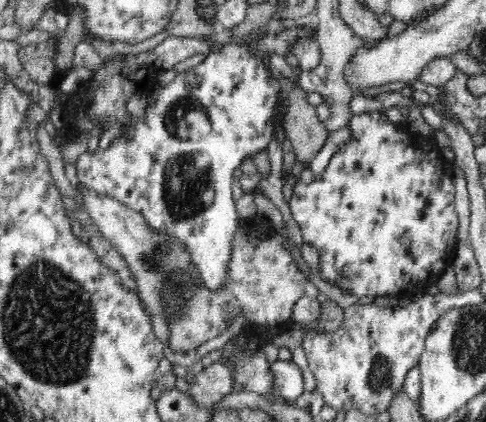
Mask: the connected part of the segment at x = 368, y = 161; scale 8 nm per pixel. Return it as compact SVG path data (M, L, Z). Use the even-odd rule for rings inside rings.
M384 112L356 114L347 123L347 127L350 129L352 139L339 147L328 167L319 175L315 175L312 183L304 185L304 183L298 182L294 185L292 199L289 201L292 218L300 226L304 241L312 244L318 250L320 256L318 275L324 282L340 289L346 289L357 298L374 297L378 302L382 302L387 297L411 297L418 291L437 284L441 273L451 264L454 257L454 249L458 240L459 216L455 209L452 168L442 157L442 151L432 139L418 138L404 131L401 126L390 124L388 116Z

